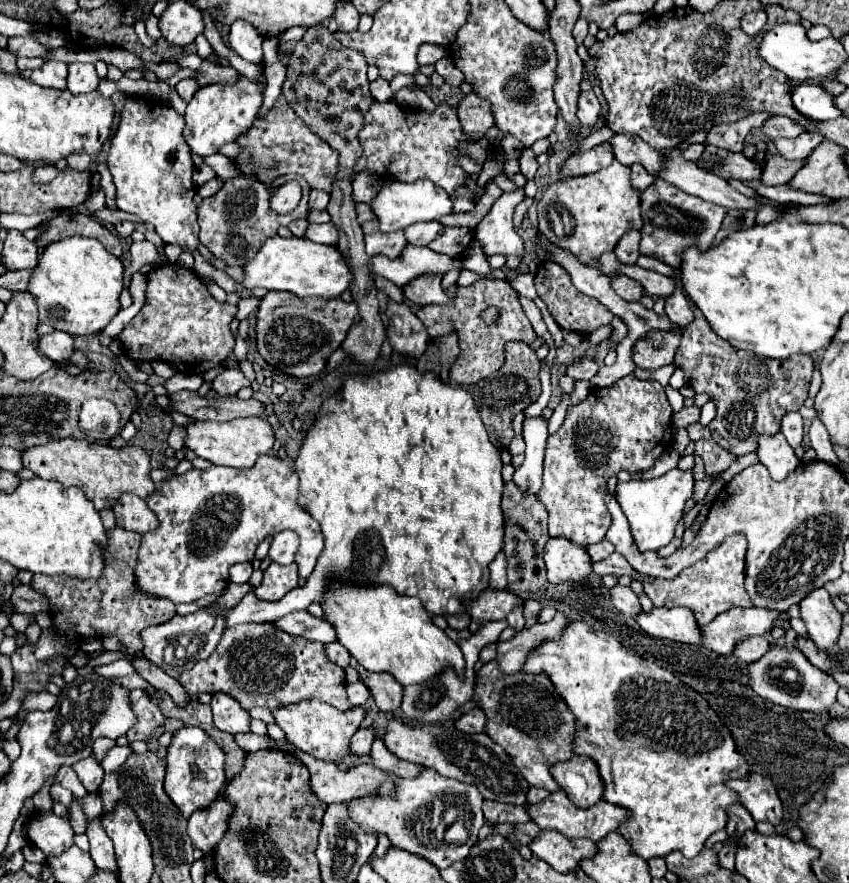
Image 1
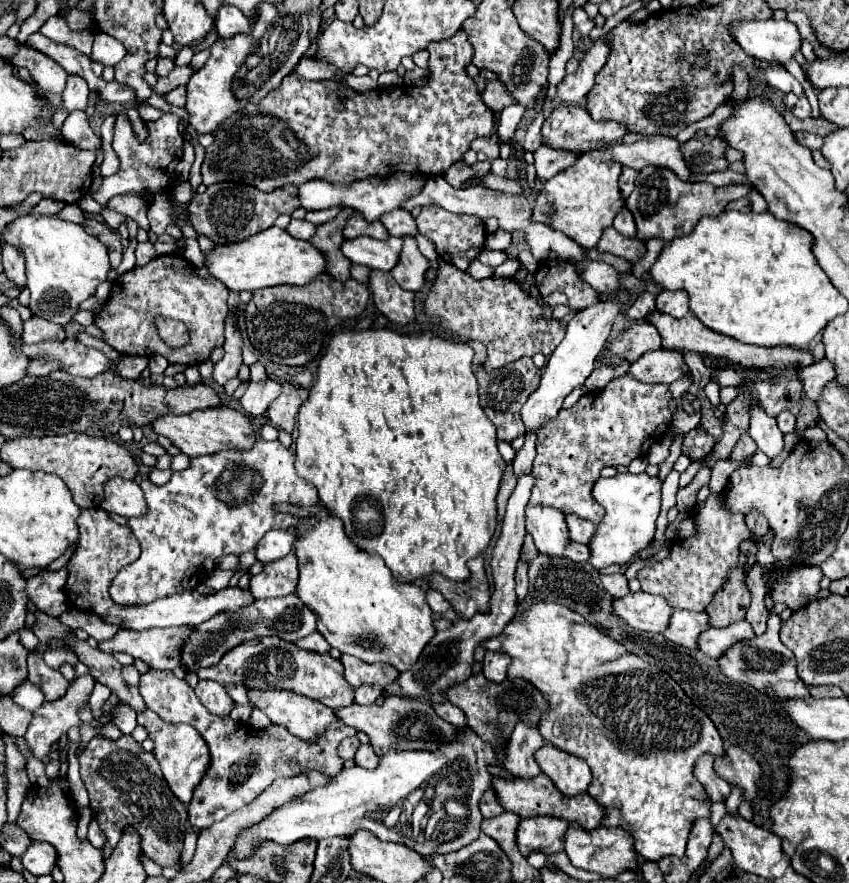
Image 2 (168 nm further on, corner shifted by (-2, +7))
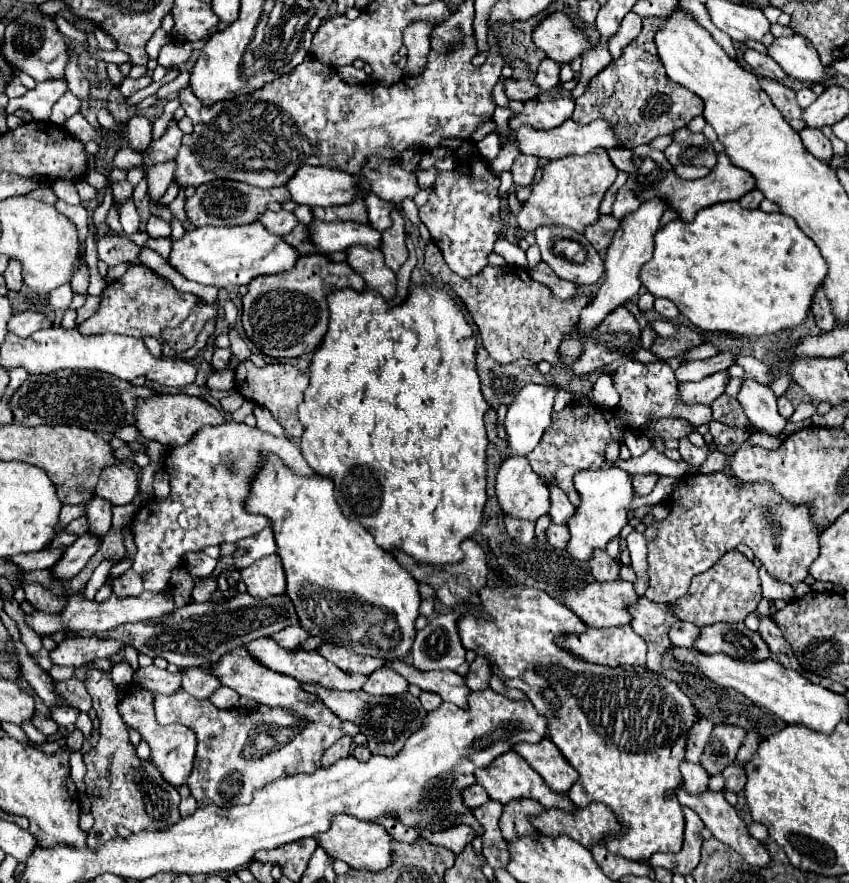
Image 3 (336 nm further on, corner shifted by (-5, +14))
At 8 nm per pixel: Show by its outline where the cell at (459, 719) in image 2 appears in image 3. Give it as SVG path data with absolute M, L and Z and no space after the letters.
M424 691L424 693L420 695L420 701L422 701L422 705L424 705L426 711L432 711L432 709L436 709L436 707L442 705L440 695L436 695L436 693L428 693L428 691Z

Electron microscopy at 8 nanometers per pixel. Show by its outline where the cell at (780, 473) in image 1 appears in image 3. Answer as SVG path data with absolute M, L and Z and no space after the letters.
M748 379L738 393L738 403L744 407L756 431L764 431L768 435L780 435L784 431L788 421L778 413L776 395L770 387Z

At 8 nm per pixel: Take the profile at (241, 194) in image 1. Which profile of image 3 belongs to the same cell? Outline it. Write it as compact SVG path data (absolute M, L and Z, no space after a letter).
M214 179L210 183L204 183L196 187L196 193L186 201L186 215L196 227L204 225L216 225L216 227L234 227L234 225L248 225L260 219L260 213L268 209L268 203L286 203L292 197L288 197L288 187L272 187L272 189L260 189L252 187L248 183L230 181L230 179Z

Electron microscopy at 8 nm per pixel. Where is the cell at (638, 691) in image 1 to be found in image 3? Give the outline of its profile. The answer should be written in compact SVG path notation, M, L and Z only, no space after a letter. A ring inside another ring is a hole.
M520 585L498 589L484 587L480 591L480 599L480 607L472 603L460 607L460 611L464 613L458 621L462 645L494 661L492 671L506 683L506 687L522 689L530 697L538 713L548 721L550 739L580 775L574 787L568 791L568 797L578 807L604 803L618 817L618 821L622 823L622 833L606 841L606 849L632 861L648 861L654 853L680 851L684 841L684 815L676 797L666 797L666 793L670 789L682 787L680 763L684 761L688 729L692 729L692 725L698 721L698 709L690 701L690 697L680 691L678 683L646 669L644 665L606 667L580 661L580 657L568 653L558 645L556 637L568 633L584 633L588 631L588 625L578 621L576 613L572 613L566 605L560 605L540 589ZM480 611L492 615L494 621L480 617ZM548 689L556 691L556 697L560 701L558 709L544 697L544 691Z

